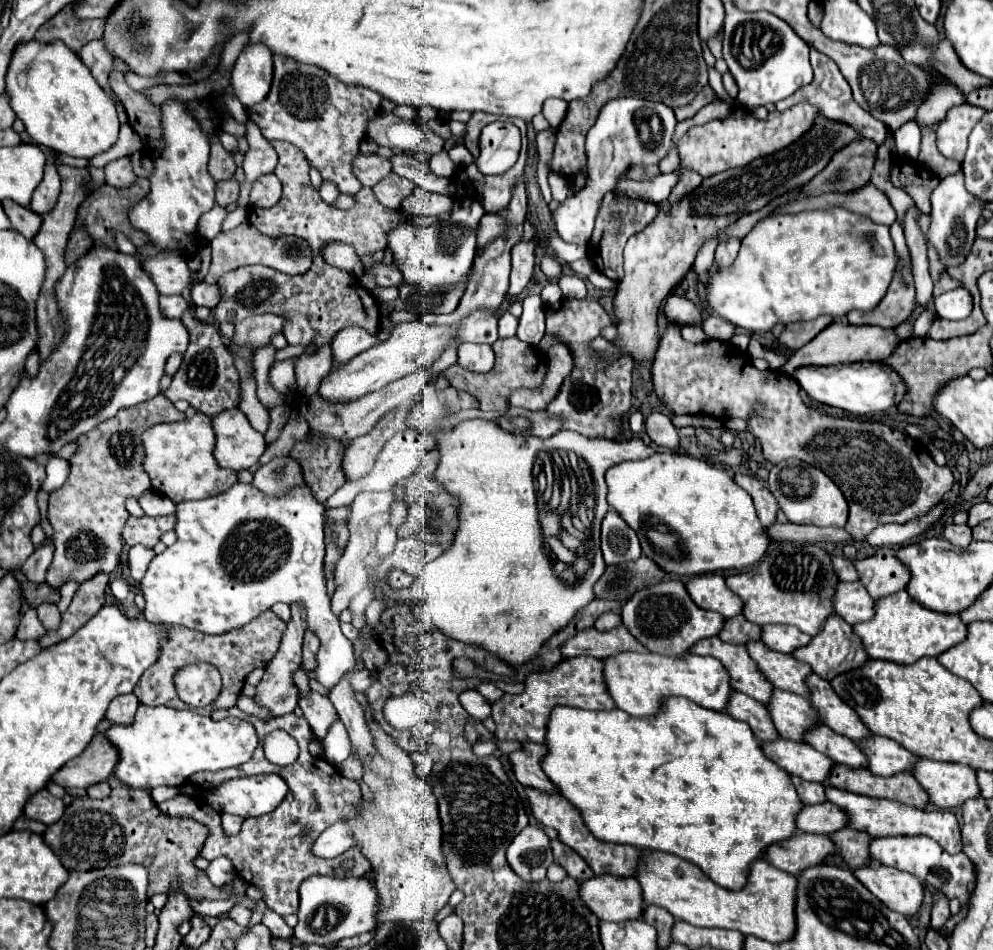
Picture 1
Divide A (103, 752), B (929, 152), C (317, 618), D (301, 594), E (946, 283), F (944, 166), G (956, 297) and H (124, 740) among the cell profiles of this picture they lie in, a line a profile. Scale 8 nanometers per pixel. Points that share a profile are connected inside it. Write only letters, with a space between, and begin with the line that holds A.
A
B F
C D
E
G
H

